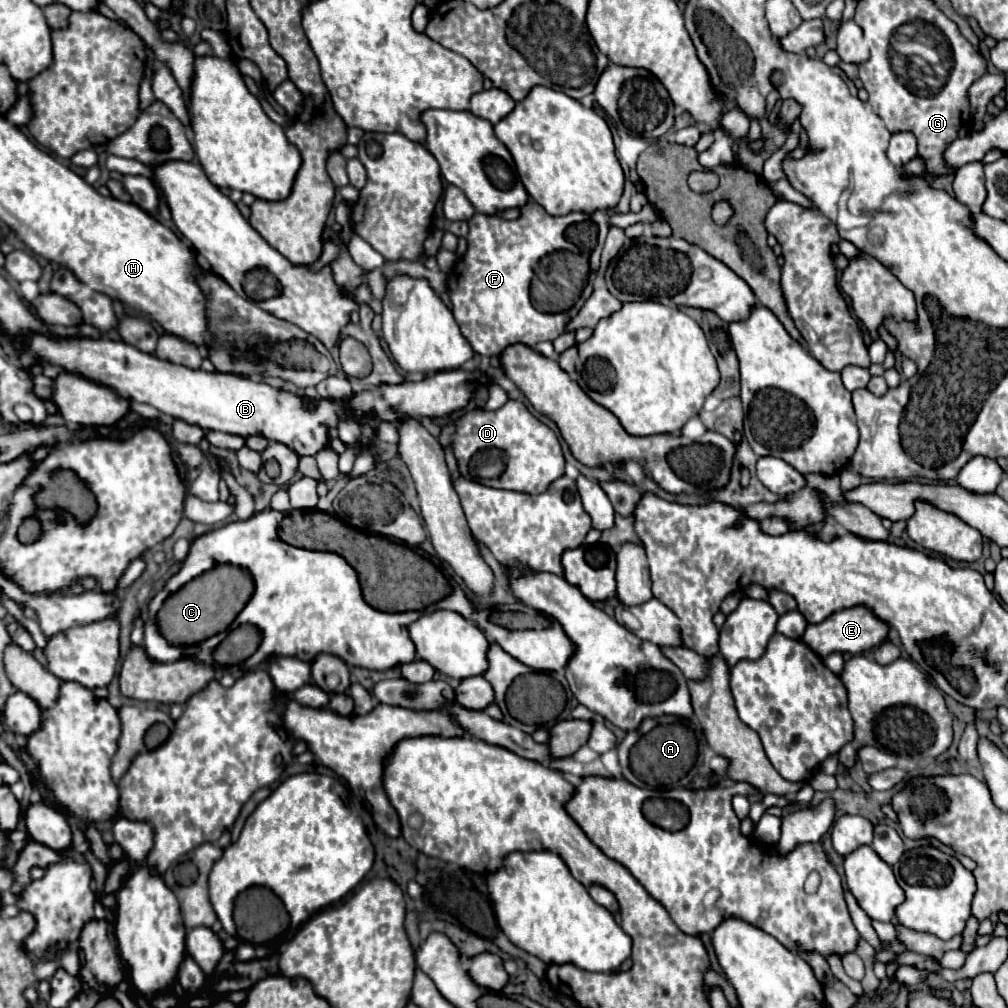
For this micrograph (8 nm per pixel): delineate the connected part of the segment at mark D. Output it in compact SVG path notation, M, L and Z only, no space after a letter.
M508 400L498 410L468 410L442 428L438 442L442 448L452 448L460 474L466 480L490 488L542 494L552 480L564 474L564 454L556 434L518 400Z

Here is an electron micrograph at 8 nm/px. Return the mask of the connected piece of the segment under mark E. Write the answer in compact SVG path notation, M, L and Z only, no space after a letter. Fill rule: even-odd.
M848 608L848 610L834 612L820 624L808 624L808 628L802 636L802 642L808 644L820 658L826 658L832 652L860 654L860 652L880 644L880 640L884 640L886 634L888 634L888 626L880 624L880 620L876 620L876 616L872 616L872 612L868 612L868 608Z

